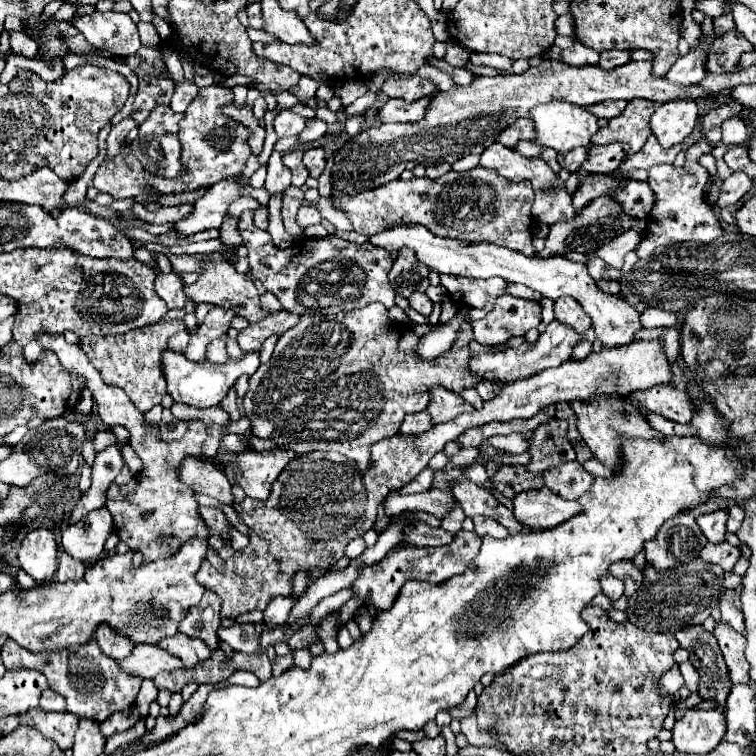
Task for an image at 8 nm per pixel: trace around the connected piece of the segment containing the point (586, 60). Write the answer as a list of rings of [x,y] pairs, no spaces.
[[[573,43],[571,49],[561,51],[561,61],[565,65],[573,65],[573,67],[583,67],[583,65],[597,65],[599,53],[585,47],[583,43]]]

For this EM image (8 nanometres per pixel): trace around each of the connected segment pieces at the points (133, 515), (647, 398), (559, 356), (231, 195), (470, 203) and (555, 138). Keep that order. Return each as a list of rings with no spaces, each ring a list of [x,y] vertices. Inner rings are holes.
[[[39,331],[35,335],[35,339],[45,349],[51,349],[53,353],[57,353],[59,361],[73,375],[81,375],[87,379],[87,389],[93,391],[93,397],[95,397],[95,403],[99,409],[99,417],[103,419],[103,423],[107,423],[109,427],[125,425],[131,433],[129,443],[131,443],[133,451],[141,451],[143,471],[139,475],[135,475],[135,479],[131,483],[127,483],[123,487],[119,487],[117,483],[111,483],[107,489],[105,505],[113,515],[113,525],[115,525],[115,533],[119,535],[119,539],[125,541],[129,547],[139,549],[145,559],[163,559],[163,555],[173,555],[173,551],[177,551],[177,547],[181,547],[181,543],[185,543],[185,539],[207,537],[209,527],[199,515],[195,491],[191,487],[187,487],[185,483],[181,483],[181,479],[179,479],[181,461],[185,457],[197,457],[197,455],[203,457],[201,447],[203,447],[203,441],[207,439],[205,423],[199,419],[185,421],[187,431],[185,431],[183,439],[167,445],[161,441],[159,427],[149,425],[145,421],[143,413],[129,401],[125,391],[109,387],[101,381],[99,371],[89,363],[87,355],[81,351],[79,345],[69,345],[63,335],[49,335],[45,331]]]
[[[655,385],[645,390],[635,391],[627,397],[639,403],[637,410],[643,416],[646,411],[655,411],[665,419],[677,423],[689,423],[695,413],[689,393],[673,385]]]
[[[553,321],[547,325],[547,329],[539,335],[539,339],[535,343],[523,343],[517,349],[507,349],[497,355],[483,355],[483,357],[475,355],[473,357],[473,371],[477,371],[477,375],[485,375],[485,379],[489,379],[489,381],[499,379],[501,383],[525,379],[525,377],[541,373],[549,367],[559,367],[563,361],[567,361],[571,357],[573,347],[581,341],[593,343],[593,329],[589,329],[585,333],[575,333],[571,327],[565,327],[563,323]]]
[[[239,177],[225,179],[209,187],[205,195],[193,203],[193,211],[173,223],[179,237],[189,237],[205,229],[219,229],[229,205],[239,199],[239,189],[243,189],[243,185],[235,183],[237,179]]]
[[[473,167],[469,171],[449,171],[439,179],[413,177],[409,181],[397,179],[381,187],[347,195],[333,193],[331,203],[335,209],[349,215],[353,229],[361,235],[375,235],[395,225],[415,223],[427,227],[433,235],[459,239],[463,243],[493,243],[499,247],[521,251],[527,257],[535,255],[533,249],[533,187],[529,181],[513,183],[501,177],[495,169]]]
[[[553,101],[547,105],[537,105],[529,111],[531,121],[535,123],[535,143],[541,147],[551,147],[557,153],[565,155],[567,151],[581,147],[581,145],[589,145],[591,137],[597,133],[597,117],[593,113],[589,113],[585,107],[581,105],[573,105],[573,103],[565,103],[565,101]]]

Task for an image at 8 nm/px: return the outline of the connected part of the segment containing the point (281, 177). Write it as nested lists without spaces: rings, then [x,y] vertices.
[[[273,151],[269,157],[269,165],[267,165],[267,181],[265,181],[265,189],[275,195],[279,191],[285,191],[291,185],[291,171],[283,165],[281,161],[281,153]]]

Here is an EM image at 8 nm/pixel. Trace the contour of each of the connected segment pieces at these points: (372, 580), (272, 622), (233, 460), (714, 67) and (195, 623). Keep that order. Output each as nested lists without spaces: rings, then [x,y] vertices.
[[[463,529],[455,535],[453,543],[443,547],[397,547],[379,563],[363,565],[351,589],[365,601],[373,601],[373,607],[377,611],[387,611],[395,603],[399,589],[403,587],[405,581],[417,579],[429,583],[443,583],[453,575],[461,575],[465,567],[471,563],[471,559],[477,557],[479,547],[481,547],[481,537],[475,531],[463,531]]]
[[[277,597],[273,599],[273,603],[269,603],[269,607],[265,609],[265,617],[263,623],[273,631],[277,627],[283,625],[283,621],[287,619],[289,611],[293,609],[293,601],[289,597]]]
[[[277,449],[277,453],[269,451],[245,451],[245,453],[231,453],[229,459],[225,459],[225,475],[233,485],[241,485],[251,499],[267,499],[271,495],[271,485],[279,477],[279,473],[287,467],[289,461],[297,457],[295,451]]]
[[[729,31],[713,41],[707,67],[711,73],[731,73],[739,65],[739,57],[745,51],[753,51],[753,45],[739,31]]]
[[[205,591],[199,605],[189,609],[189,615],[179,623],[179,631],[189,637],[203,639],[209,647],[217,649],[217,629],[221,625],[221,599],[213,591]]]

